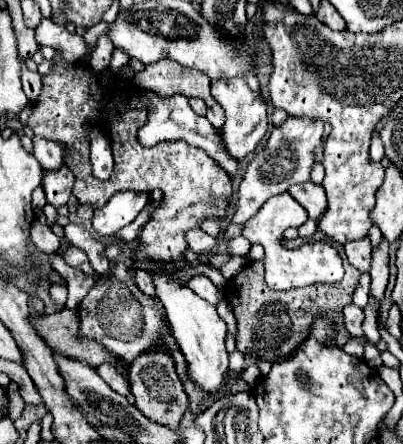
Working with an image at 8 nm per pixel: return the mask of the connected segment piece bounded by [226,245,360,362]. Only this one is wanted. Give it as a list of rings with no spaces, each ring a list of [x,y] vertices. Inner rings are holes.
[[[337,245],[337,250],[340,258],[344,260],[346,274],[344,274],[344,280],[340,280],[336,284],[312,284],[312,286],[294,288],[288,292],[276,292],[276,290],[268,288],[264,282],[262,261],[248,262],[244,266],[244,270],[228,282],[226,298],[236,316],[236,330],[238,330],[236,332],[236,350],[238,352],[242,352],[244,356],[266,360],[266,362],[280,362],[278,358],[290,356],[296,350],[296,346],[306,340],[312,320],[318,314],[328,316],[336,322],[336,330],[338,330],[336,344],[340,348],[350,340],[350,334],[344,328],[342,308],[352,302],[352,292],[358,286],[360,272],[354,266],[350,266],[342,245]]]

